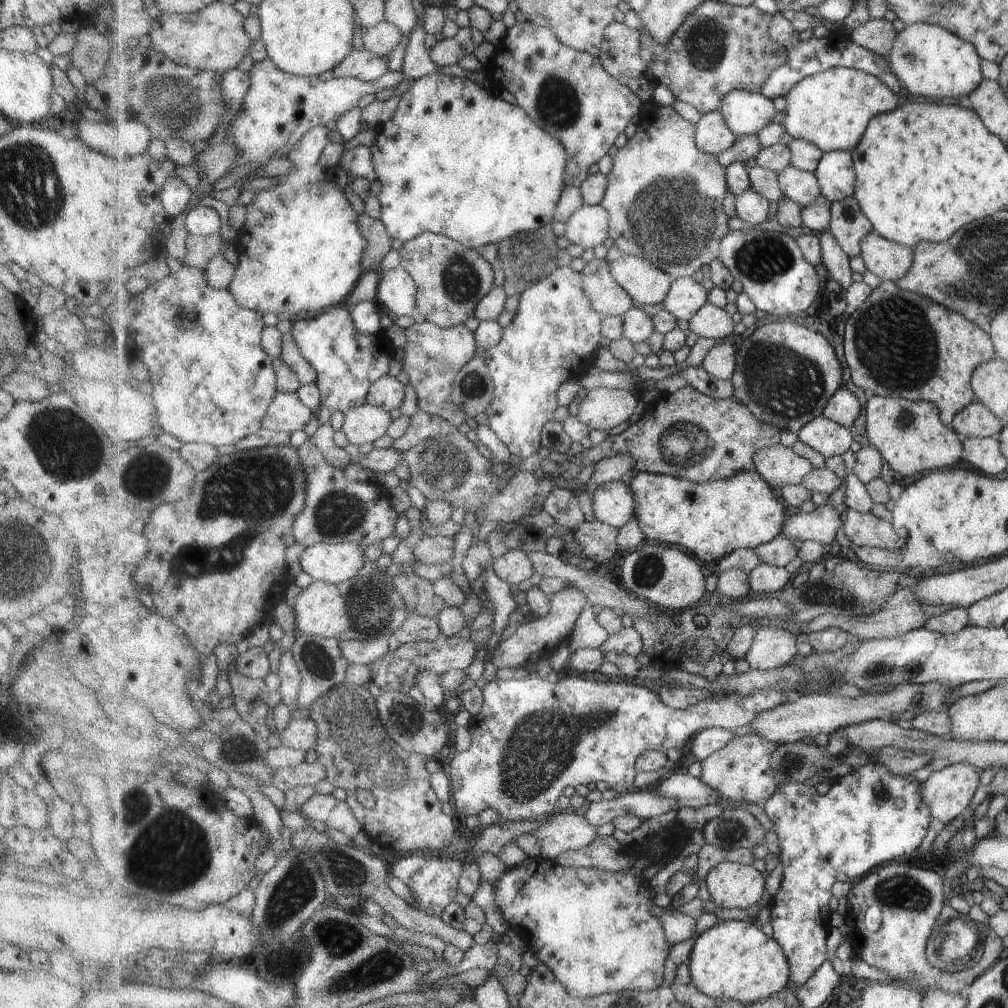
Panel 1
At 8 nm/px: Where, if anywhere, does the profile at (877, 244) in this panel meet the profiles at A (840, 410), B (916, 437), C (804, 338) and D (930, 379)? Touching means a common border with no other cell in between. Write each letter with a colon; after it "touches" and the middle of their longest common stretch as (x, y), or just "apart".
A: apart
B: apart
C: apart
D: touches (890, 280)

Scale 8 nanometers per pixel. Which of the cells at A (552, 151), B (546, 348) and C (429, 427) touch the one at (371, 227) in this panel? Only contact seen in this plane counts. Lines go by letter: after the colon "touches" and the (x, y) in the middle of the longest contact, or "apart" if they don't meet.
A: touches (387, 231)
B: apart
C: apart

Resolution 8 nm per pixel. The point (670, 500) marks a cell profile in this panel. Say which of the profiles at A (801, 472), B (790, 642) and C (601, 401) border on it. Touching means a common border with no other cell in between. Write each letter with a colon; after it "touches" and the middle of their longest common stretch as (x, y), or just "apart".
A: touches (764, 478)
B: apart
C: apart

